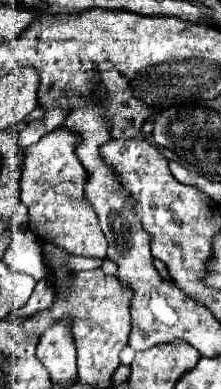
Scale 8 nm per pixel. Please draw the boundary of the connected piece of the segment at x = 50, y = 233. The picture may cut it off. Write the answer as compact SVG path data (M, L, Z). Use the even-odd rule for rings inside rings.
M67 126L55 128L37 144L25 150L25 166L21 180L21 202L29 208L29 230L45 242L53 242L71 254L105 258L107 240L101 232L97 214L85 198L87 172L75 154L79 136Z

